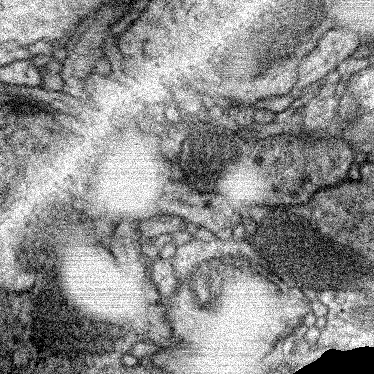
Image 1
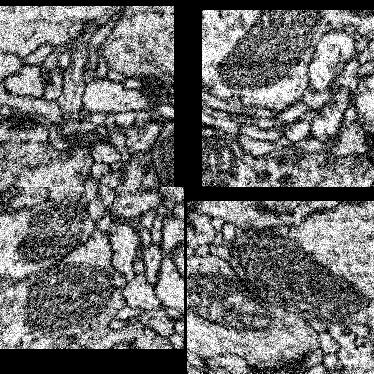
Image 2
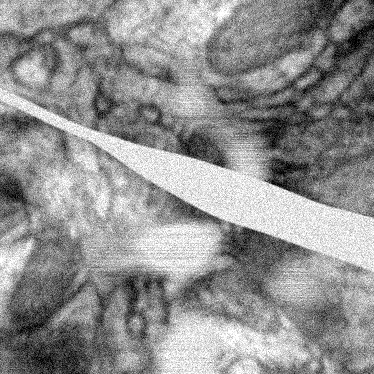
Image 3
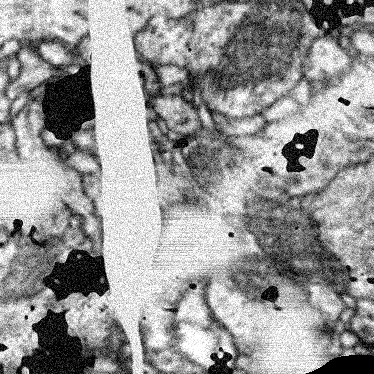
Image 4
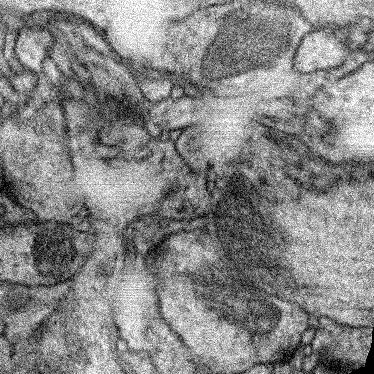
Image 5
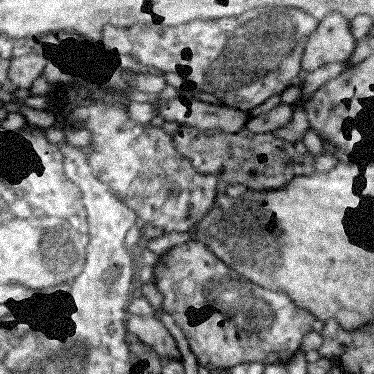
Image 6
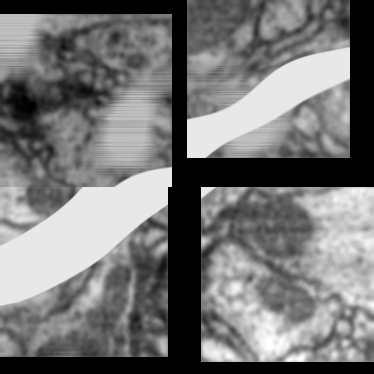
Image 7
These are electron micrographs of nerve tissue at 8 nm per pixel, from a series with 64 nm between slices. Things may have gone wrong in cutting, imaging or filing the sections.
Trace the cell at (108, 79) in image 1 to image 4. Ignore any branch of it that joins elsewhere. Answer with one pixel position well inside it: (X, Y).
(185, 119)

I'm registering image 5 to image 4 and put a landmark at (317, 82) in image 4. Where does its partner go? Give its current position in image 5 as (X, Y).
(304, 75)

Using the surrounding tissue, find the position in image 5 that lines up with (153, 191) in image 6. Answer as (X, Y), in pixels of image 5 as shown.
(156, 190)

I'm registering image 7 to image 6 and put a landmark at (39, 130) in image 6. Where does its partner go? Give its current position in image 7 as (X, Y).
(10, 136)

